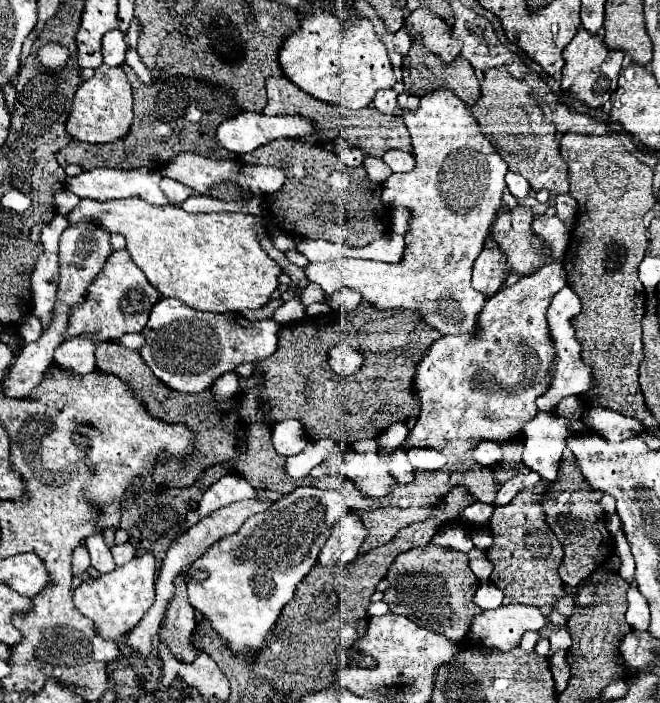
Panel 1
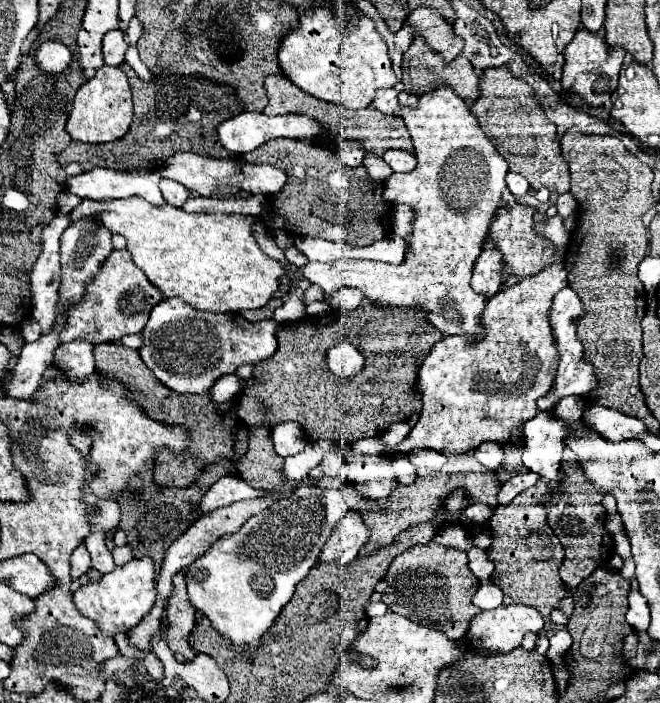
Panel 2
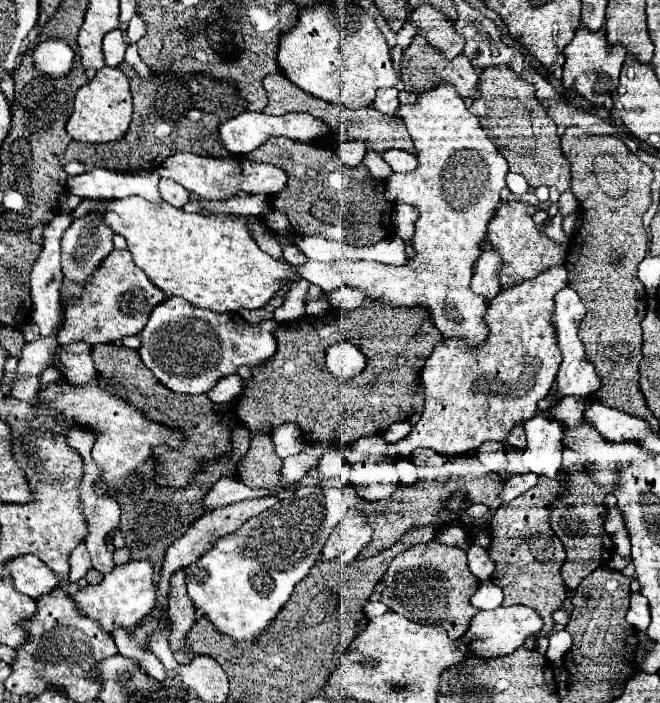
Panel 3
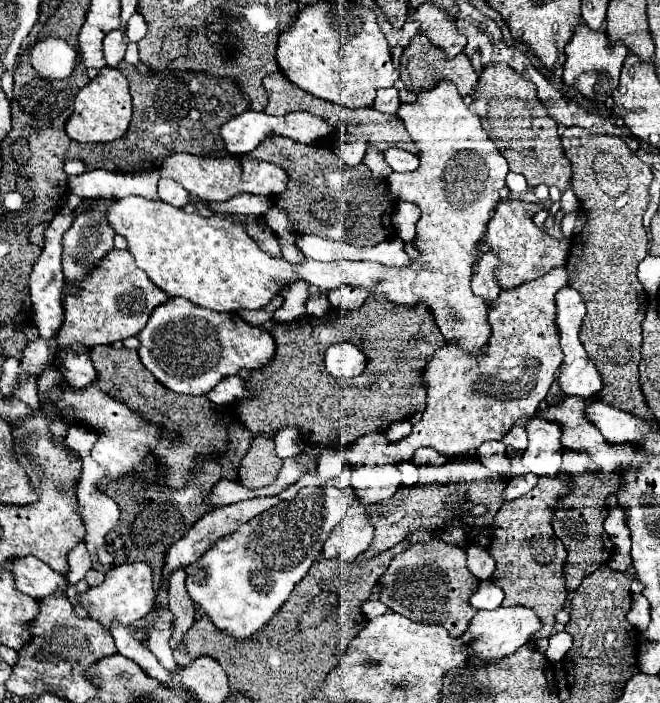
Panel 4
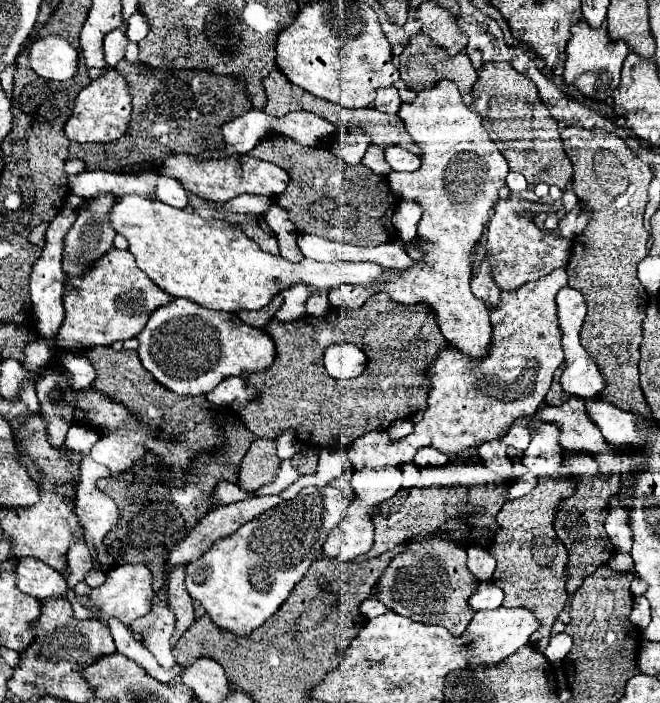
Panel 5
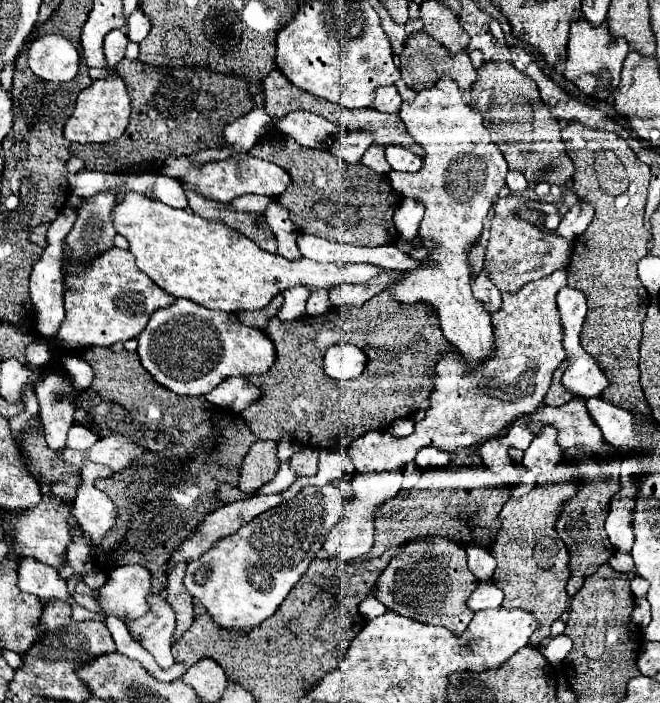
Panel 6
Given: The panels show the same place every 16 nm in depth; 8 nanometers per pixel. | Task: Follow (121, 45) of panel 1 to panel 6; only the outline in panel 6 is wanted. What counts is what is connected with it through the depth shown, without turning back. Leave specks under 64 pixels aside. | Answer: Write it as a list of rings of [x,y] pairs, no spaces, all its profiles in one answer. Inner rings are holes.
[[[112,30],[106,34],[106,40],[104,40],[104,52],[106,52],[106,62],[110,68],[114,68],[126,54],[126,44],[128,44],[128,38],[122,30]]]

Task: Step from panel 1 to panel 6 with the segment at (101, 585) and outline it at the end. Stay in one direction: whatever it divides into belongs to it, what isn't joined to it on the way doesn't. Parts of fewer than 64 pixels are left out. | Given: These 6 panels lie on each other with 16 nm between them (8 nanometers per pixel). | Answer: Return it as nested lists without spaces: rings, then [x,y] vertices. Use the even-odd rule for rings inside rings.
[[[144,566],[114,568],[102,588],[94,590],[96,602],[106,614],[134,620],[148,612],[146,596],[150,594],[150,572]]]

